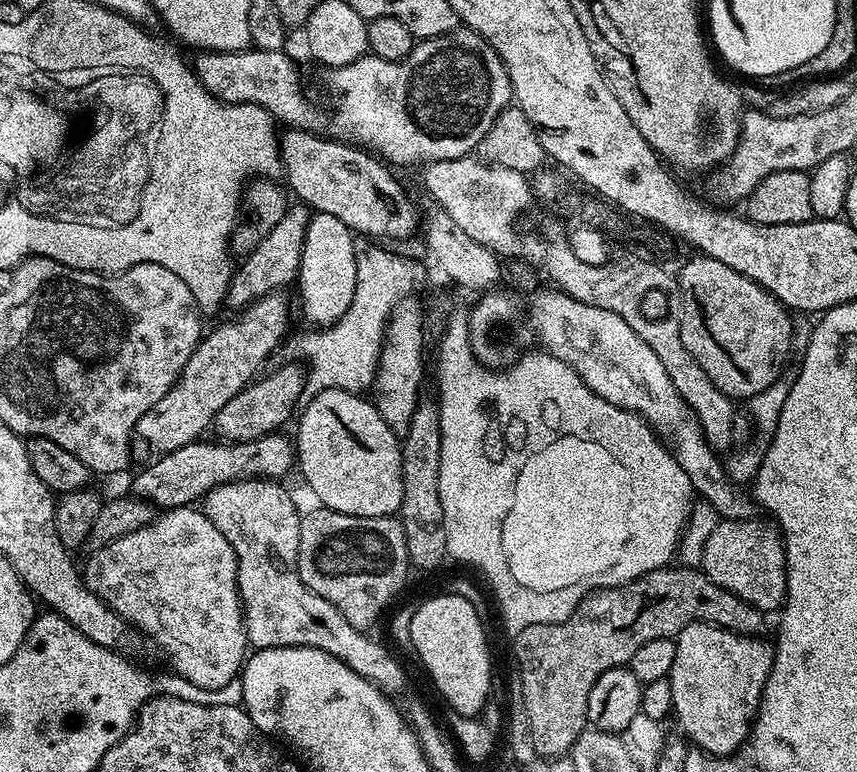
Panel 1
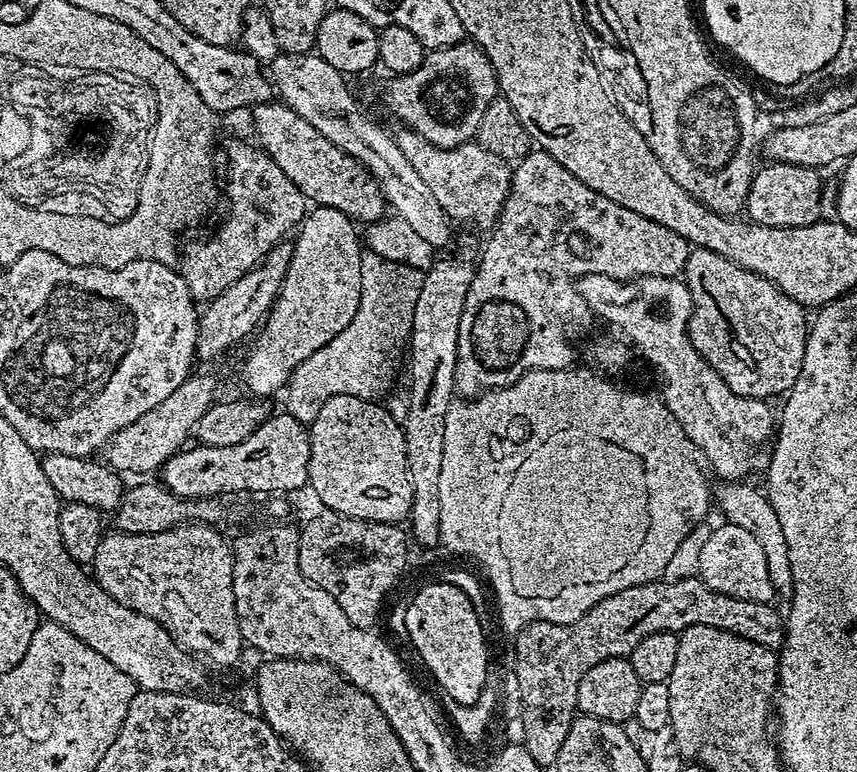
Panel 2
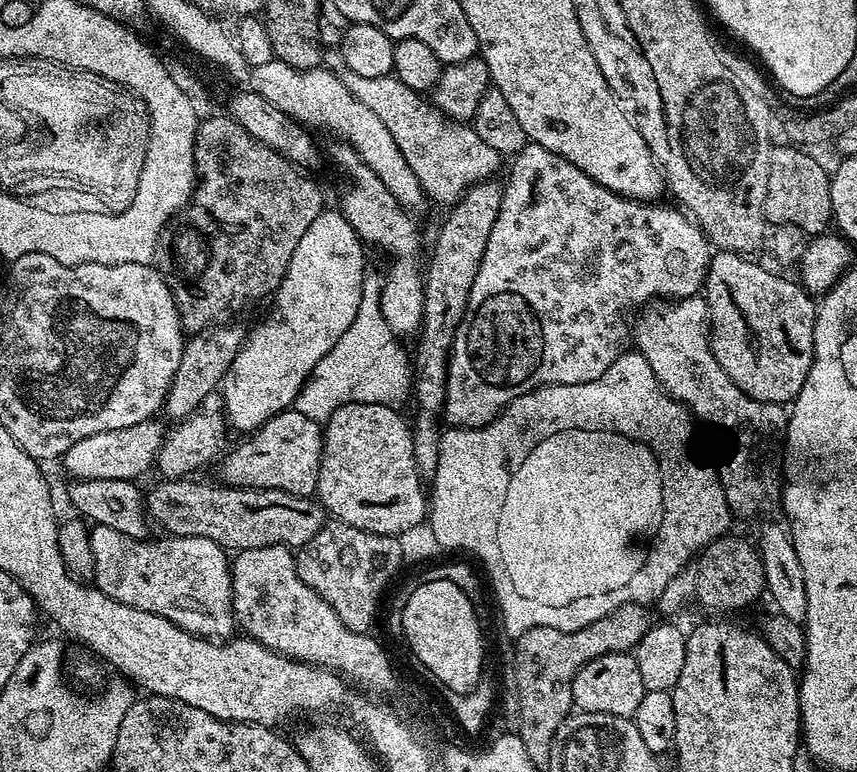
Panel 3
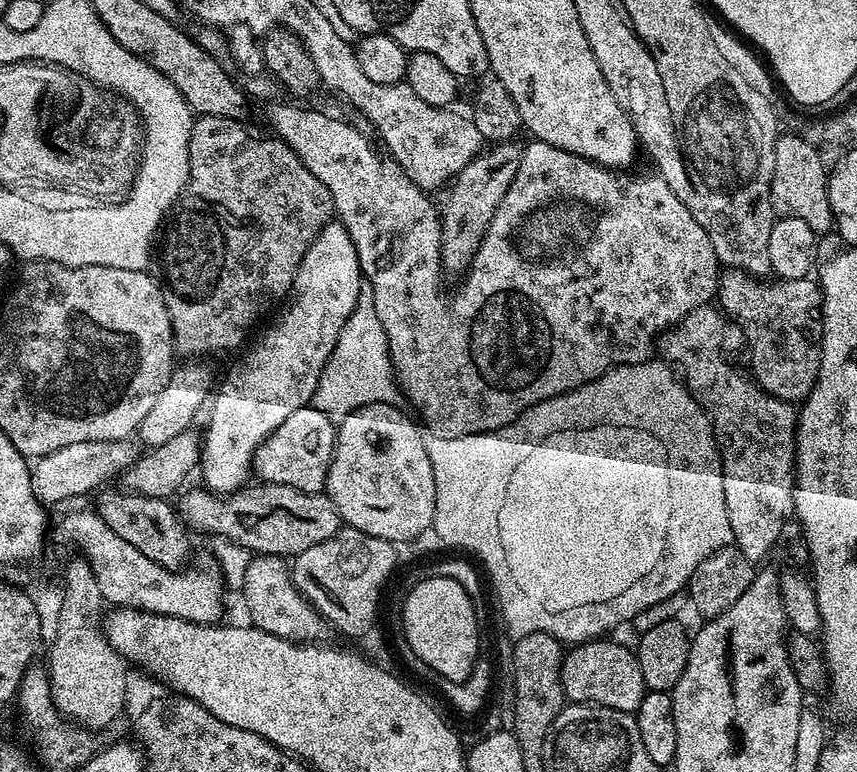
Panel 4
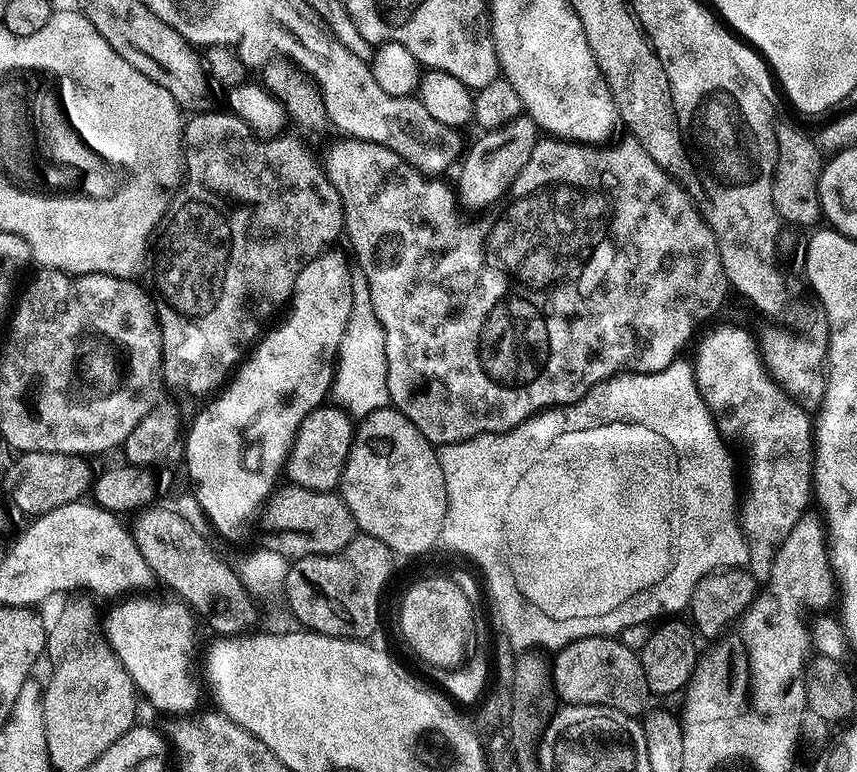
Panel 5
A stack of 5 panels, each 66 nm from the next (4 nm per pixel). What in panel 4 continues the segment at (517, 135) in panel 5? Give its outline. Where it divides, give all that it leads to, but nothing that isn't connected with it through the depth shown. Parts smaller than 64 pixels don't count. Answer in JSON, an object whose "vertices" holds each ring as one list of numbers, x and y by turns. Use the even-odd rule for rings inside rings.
{"vertices":[[504,140,501,144,492,144,485,147,480,155,475,156,469,164,464,165,461,172,456,173,455,180,451,181,447,189,448,197,444,200,444,208,440,212,440,262,445,273,467,273,472,266,476,253,481,251,484,235,488,232,490,222,502,202,506,198,506,190,510,190,510,182,518,174,520,154,522,148,516,140]]}

